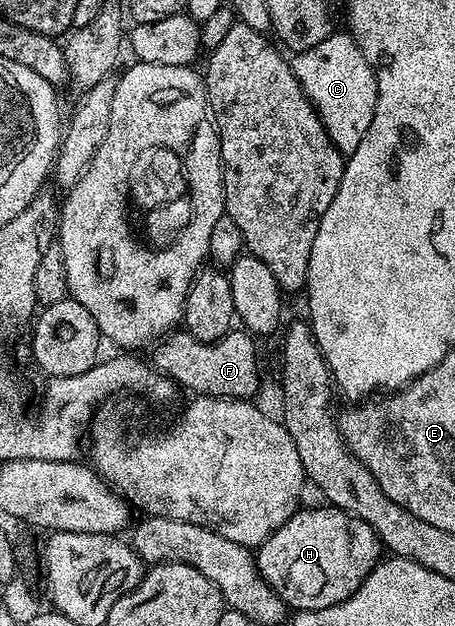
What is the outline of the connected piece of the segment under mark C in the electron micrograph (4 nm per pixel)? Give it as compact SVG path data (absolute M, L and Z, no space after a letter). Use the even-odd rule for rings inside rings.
M333 32L316 46L295 53L289 61L330 140L343 154L354 152L371 125L378 93L375 72L359 50L354 37L348 32Z

